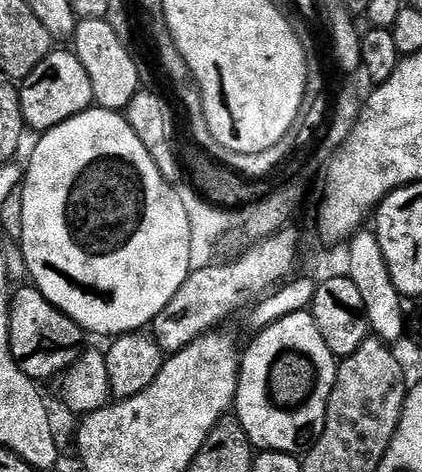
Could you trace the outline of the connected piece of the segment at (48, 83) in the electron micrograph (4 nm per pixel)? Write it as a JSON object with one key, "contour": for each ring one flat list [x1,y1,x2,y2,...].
{"contour":[[54,49,19,87,26,128,44,133,94,106,91,77,72,50]]}

